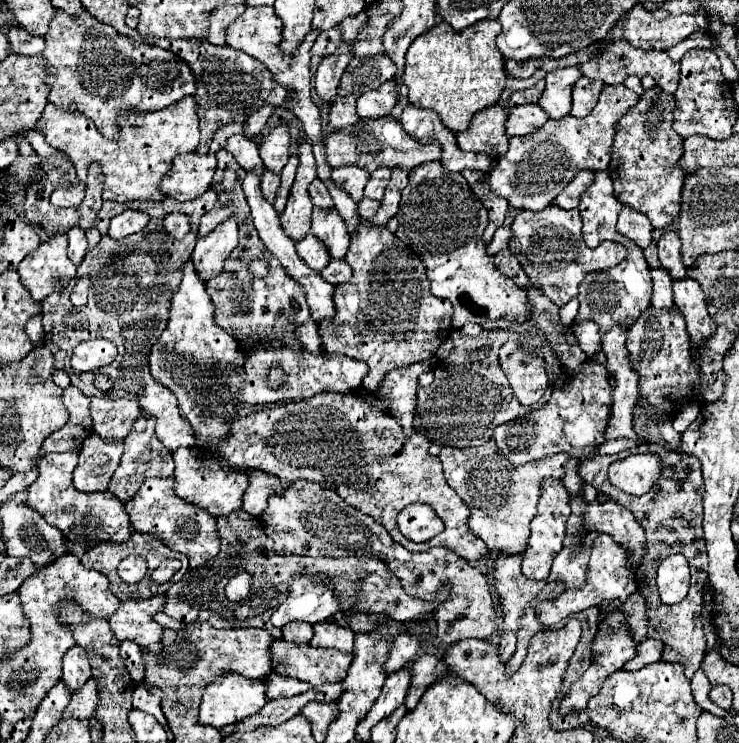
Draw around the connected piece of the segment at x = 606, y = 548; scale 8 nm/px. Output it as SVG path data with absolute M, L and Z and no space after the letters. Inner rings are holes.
M598 535L598 539L592 545L590 555L590 567L588 567L588 581L584 589L576 589L576 591L566 591L562 593L558 599L550 599L550 601L540 601L534 607L534 615L536 619L544 625L544 627L558 627L560 619L566 619L572 613L584 611L588 607L596 607L602 601L608 599L620 599L626 601L630 593L634 593L638 589L636 581L634 581L634 573L626 567L626 553L624 549L610 537L610 535Z

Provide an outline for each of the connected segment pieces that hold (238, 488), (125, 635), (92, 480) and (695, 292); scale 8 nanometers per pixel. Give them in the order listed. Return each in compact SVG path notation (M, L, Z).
M180 447L172 453L174 463L176 463L176 471L174 471L174 493L200 507L206 509L212 517L220 517L220 515L228 515L236 509L242 507L242 495L248 487L248 475L246 473L226 473L218 467L214 455L206 449L200 447Z
M156 595L146 601L126 601L110 617L110 629L118 641L130 639L148 653L162 659L162 625L154 621L158 611L164 611L164 595Z
M96 435L84 439L80 459L74 469L74 487L84 493L106 491L110 477L120 463L122 449L124 445L120 441L106 443Z
M694 279L674 281L674 305L686 319L692 349L700 349L700 345L704 345L704 339L712 337L716 327L712 325L712 317L706 311L704 293L698 281Z

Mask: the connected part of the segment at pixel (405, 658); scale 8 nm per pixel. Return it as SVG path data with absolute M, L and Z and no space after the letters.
M400 635L394 639L392 651L390 651L390 659L384 665L386 673L394 673L398 669L402 669L406 663L410 663L416 655L420 647L420 637L418 635Z

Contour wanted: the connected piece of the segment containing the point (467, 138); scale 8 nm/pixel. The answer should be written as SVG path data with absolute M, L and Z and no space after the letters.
M498 105L478 111L472 117L470 127L456 135L458 147L464 151L488 153L496 159L502 157L508 149L508 135L504 129L506 117L506 111Z

